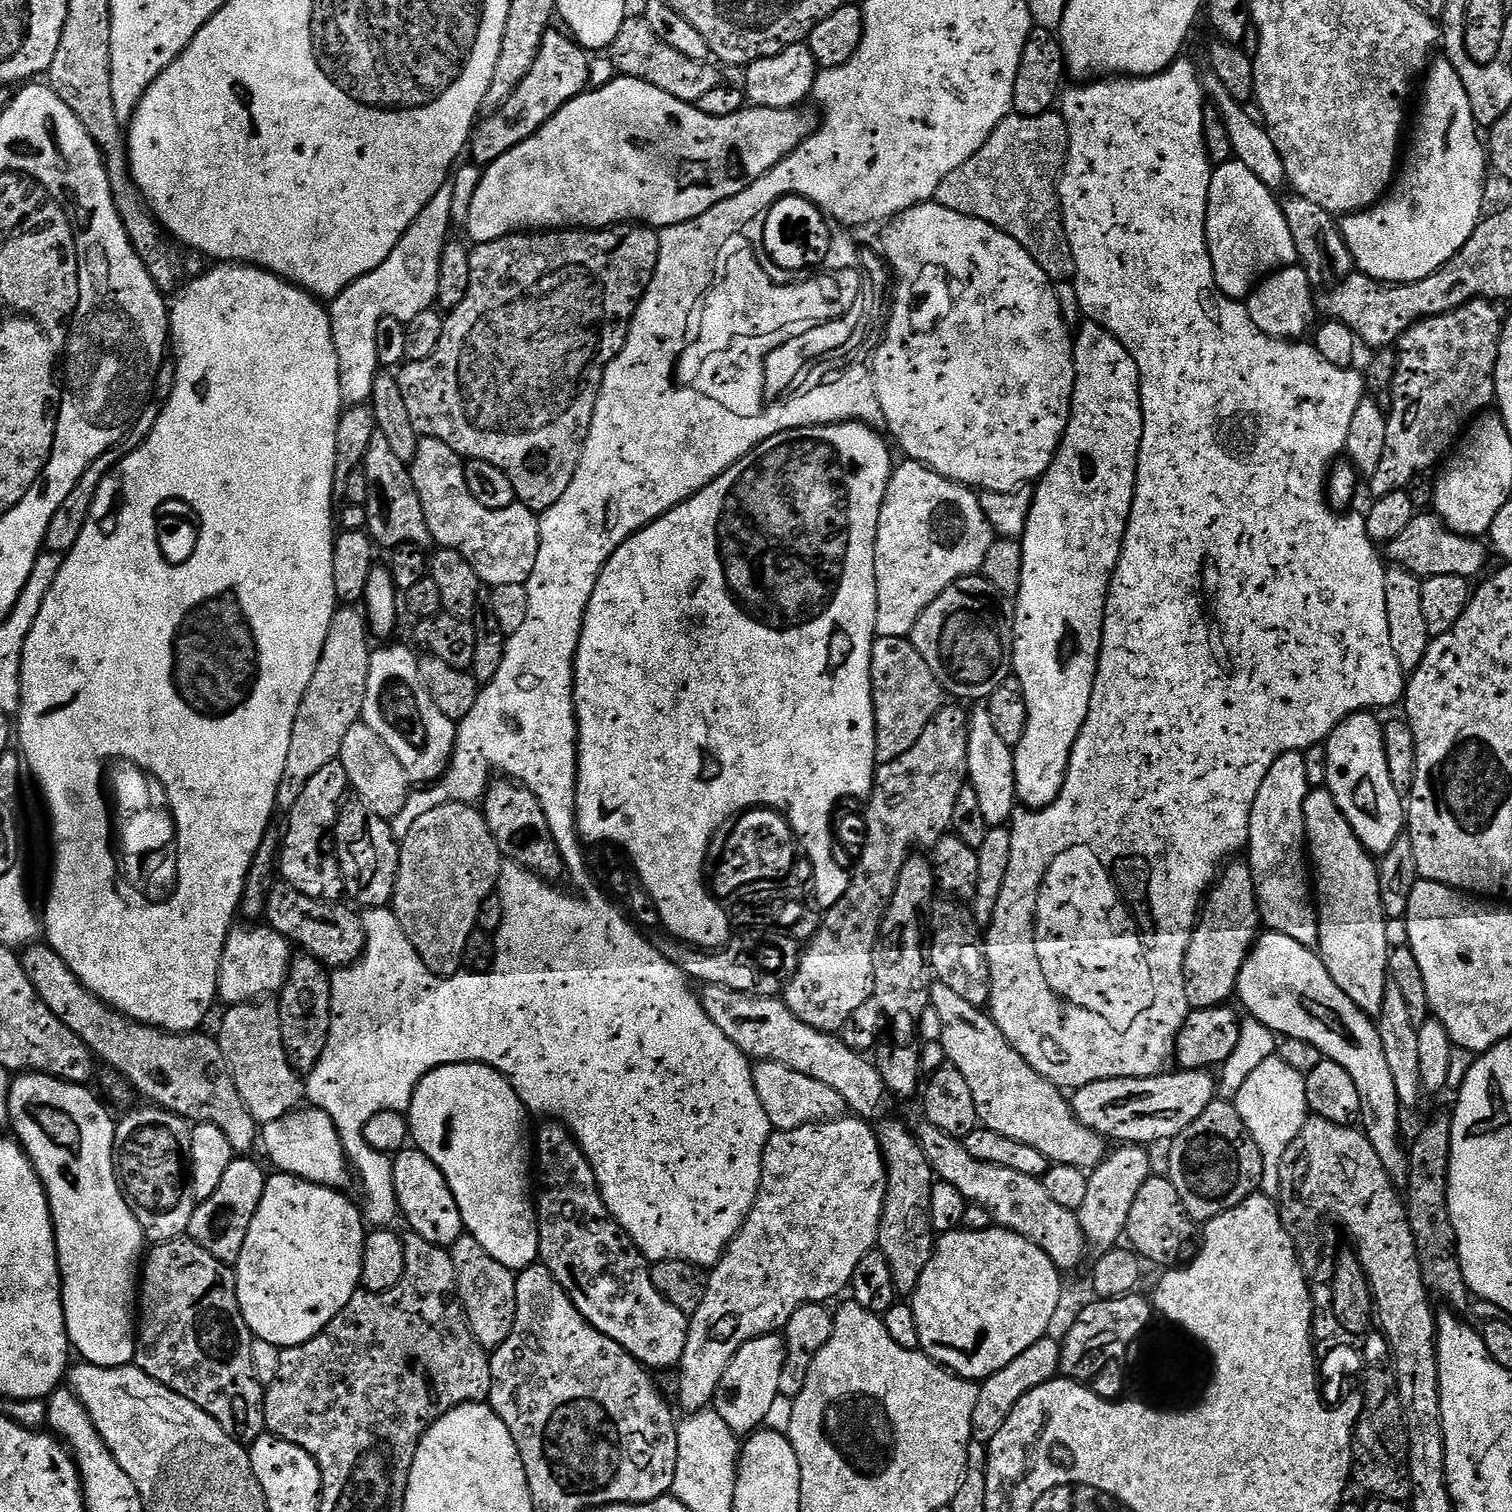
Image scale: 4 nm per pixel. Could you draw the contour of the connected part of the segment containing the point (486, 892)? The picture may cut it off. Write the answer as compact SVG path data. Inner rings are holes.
M443 804L422 814L399 846L400 865L391 910L428 969L437 978L455 976L464 968L466 938L477 931L478 909L500 883L502 857L498 842L494 842L479 807Z

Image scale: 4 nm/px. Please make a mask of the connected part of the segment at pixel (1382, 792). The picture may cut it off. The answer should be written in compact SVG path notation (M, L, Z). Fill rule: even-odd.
M1356 712L1348 716L1337 726L1324 744L1326 750L1327 789L1332 793L1334 802L1338 802L1338 810L1346 814L1346 822L1358 834L1358 838L1366 846L1373 857L1379 858L1394 846L1394 842L1406 828L1406 804L1402 794L1394 790L1394 782L1390 782L1390 766L1386 766L1386 750L1384 749L1384 724L1375 720L1372 712Z

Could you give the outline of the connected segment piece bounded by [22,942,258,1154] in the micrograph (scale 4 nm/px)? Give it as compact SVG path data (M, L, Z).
M33 942L25 947L22 963L26 978L30 978L34 990L38 990L38 998L50 1006L54 1018L66 1022L66 1026L86 1042L93 1057L104 1059L139 1095L141 1092L148 1099L145 1101L168 1112L177 1112L189 1122L218 1126L222 1134L230 1138L233 1153L248 1154L252 1147L257 1147L258 1125L246 1102L242 1102L242 1094L238 1094L219 1039L212 1037L211 1040L200 1030L166 1032L131 1020L86 990L74 970L70 970L47 943Z

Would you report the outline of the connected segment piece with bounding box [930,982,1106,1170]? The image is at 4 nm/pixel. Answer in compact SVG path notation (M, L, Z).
M939 982L932 985L930 1006L938 1010L938 1018L942 1018L938 1043L944 1048L947 1063L953 1064L962 1078L966 1078L983 1127L1006 1134L1006 1138L1014 1138L1014 1142L1034 1146L1034 1150L1046 1154L1052 1164L1085 1170L1100 1165L1106 1155L1105 1137L1077 1122L1069 1097L1038 1074L1038 1070L1010 1046L987 1011L970 1006L970 1002L954 994L950 986Z

